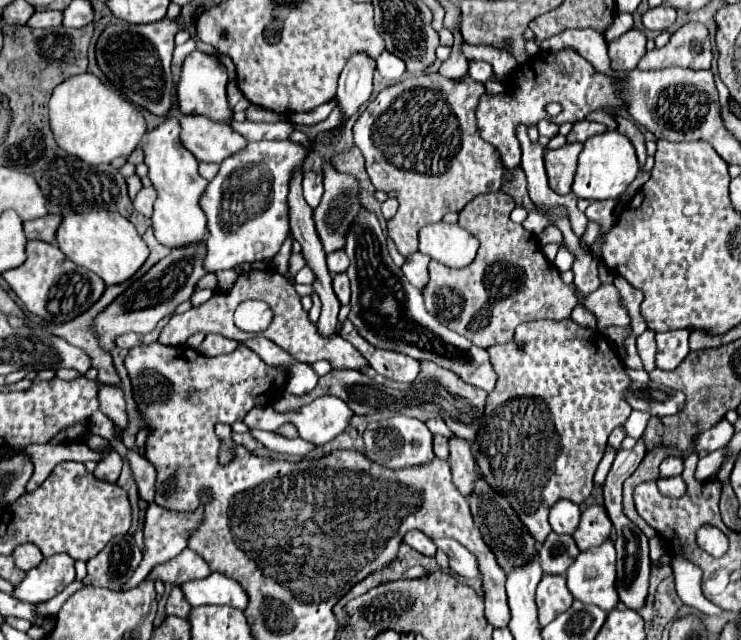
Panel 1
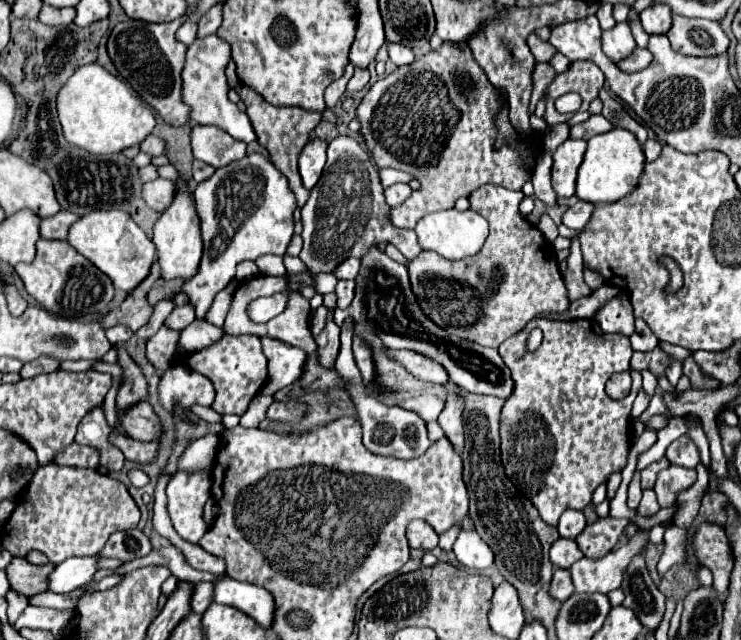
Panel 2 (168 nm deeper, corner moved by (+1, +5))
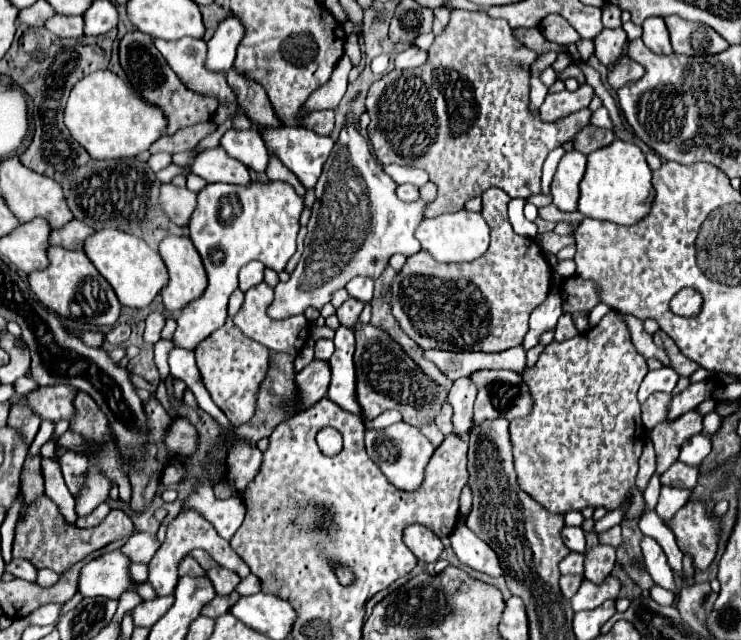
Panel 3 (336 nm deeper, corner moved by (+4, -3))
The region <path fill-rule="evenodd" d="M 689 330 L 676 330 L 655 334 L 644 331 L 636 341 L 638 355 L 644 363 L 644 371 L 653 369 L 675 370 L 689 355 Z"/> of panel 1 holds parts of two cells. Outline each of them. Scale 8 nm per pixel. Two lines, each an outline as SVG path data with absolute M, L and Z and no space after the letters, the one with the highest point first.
M650 330L644 331L642 335L639 335L636 341L636 347L638 347L638 355L642 359L642 363L644 363L644 371L652 372L656 368L655 357L657 345L655 333Z
M676 330L655 334L657 352L656 368L664 371L675 370L689 355L689 330Z

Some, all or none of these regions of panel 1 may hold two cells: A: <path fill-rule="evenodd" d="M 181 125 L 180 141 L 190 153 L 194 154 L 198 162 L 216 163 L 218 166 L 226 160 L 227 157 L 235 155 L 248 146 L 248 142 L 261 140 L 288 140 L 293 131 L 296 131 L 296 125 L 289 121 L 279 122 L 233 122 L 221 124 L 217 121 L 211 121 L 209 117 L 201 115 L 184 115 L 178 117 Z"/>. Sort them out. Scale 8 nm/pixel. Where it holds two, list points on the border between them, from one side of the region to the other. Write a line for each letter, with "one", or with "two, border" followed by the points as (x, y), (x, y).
A: two, border (228, 124), (239, 132), (249, 141)

